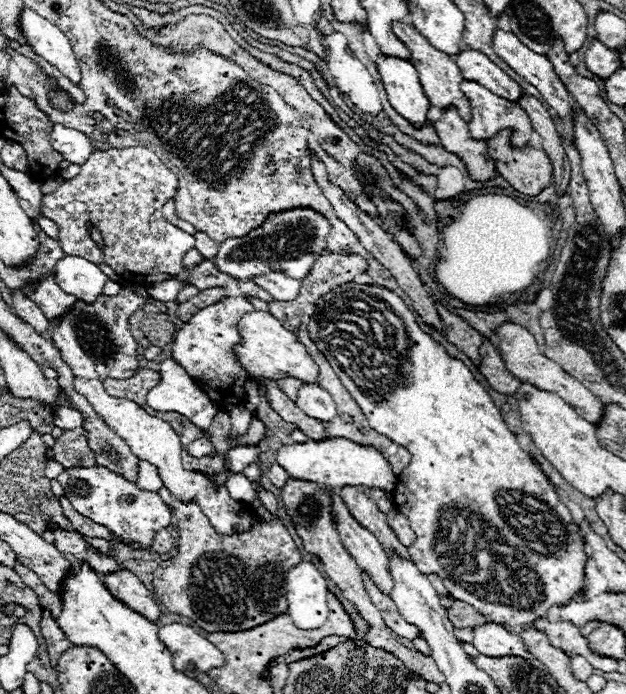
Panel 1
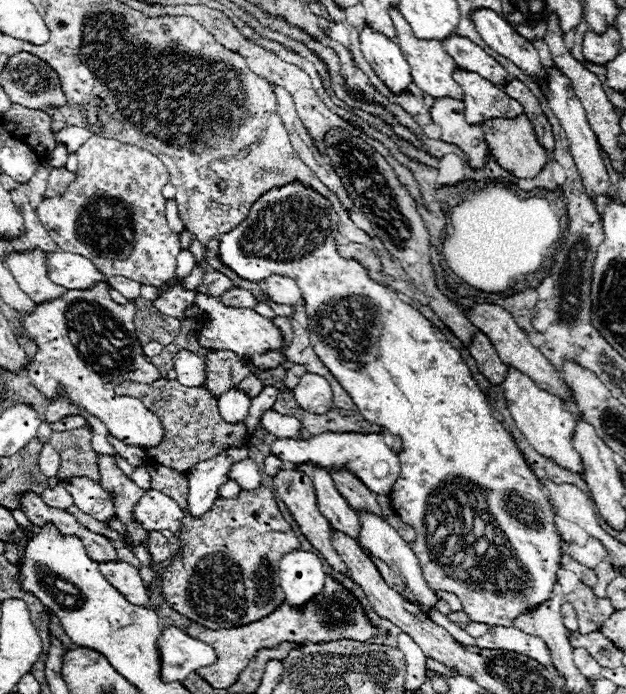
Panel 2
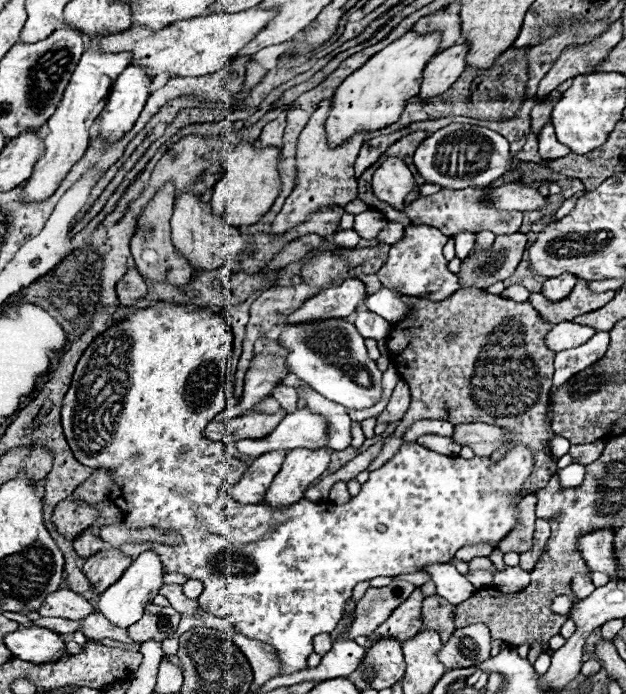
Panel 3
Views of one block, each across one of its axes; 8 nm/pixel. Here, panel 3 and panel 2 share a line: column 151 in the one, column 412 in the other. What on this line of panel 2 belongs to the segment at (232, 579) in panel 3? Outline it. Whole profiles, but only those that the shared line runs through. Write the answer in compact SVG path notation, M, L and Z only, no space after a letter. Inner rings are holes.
M294 182L294 184L288 184L284 188L272 188L270 192L266 192L250 208L248 218L240 226L236 226L228 234L222 234L220 236L220 250L218 250L220 254L218 254L218 258L222 260L224 266L228 266L240 278L250 280L250 282L260 282L260 280L264 280L268 276L274 276L274 274L290 276L290 278L294 278L298 282L298 286L302 290L302 298L306 302L308 330L310 330L310 340L312 340L314 352L326 364L326 368L336 376L336 380L342 384L342 388L350 394L350 398L354 400L354 404L358 406L362 416L366 416L366 420L370 420L372 424L382 426L384 430L388 430L394 436L402 438L404 452L400 454L400 476L398 476L398 480L396 480L396 484L394 484L394 488L390 492L390 500L392 500L394 512L406 524L410 524L416 530L416 540L410 542L410 548L414 550L414 554L420 560L420 566L422 566L426 582L430 584L432 590L446 590L446 592L456 594L462 600L464 612L470 616L470 620L482 622L482 624L488 624L488 626L492 626L492 624L512 626L518 614L530 612L530 608L536 608L538 604L544 604L544 600L550 598L550 592L552 592L552 588L556 584L556 578L558 578L558 570L562 568L562 536L560 536L560 532L556 530L556 524L554 524L554 516L556 514L554 514L554 510L550 506L550 498L540 488L538 478L532 474L532 470L524 462L524 456L518 450L516 442L512 440L510 432L502 426L502 422L498 422L494 418L492 406L488 404L484 392L478 388L476 380L472 378L472 374L470 374L468 366L464 364L464 360L460 358L458 350L450 346L450 342L444 338L444 334L432 322L428 322L410 304L402 302L394 290L390 290L388 286L372 282L358 260L344 260L344 258L340 258L338 252L336 252L336 242L334 242L334 232L336 230L338 230L338 216L332 210L332 204L324 196L314 192L312 188L306 188L306 186L298 184L298 182Z

